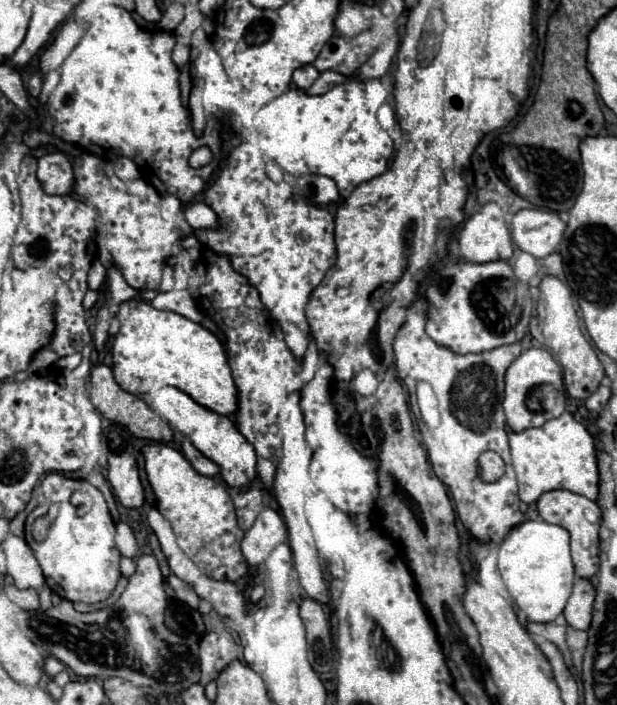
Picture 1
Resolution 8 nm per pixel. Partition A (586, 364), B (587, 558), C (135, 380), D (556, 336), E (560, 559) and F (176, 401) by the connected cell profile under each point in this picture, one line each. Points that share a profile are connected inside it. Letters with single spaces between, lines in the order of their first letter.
A D
B
C
E
F

